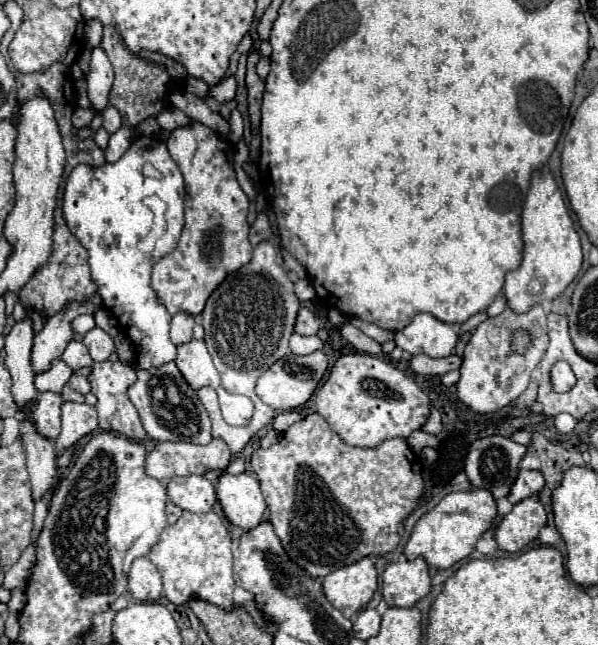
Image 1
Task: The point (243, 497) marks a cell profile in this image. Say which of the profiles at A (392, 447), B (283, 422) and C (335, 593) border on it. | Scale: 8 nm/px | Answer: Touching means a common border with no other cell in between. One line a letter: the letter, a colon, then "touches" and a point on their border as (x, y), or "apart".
A: touches (260, 488)
B: apart
C: apart

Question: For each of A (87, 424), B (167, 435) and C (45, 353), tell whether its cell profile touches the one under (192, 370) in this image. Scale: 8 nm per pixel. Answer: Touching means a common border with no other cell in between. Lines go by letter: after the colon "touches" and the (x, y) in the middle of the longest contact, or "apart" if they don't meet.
A: apart
B: touches (183, 377)
C: apart

